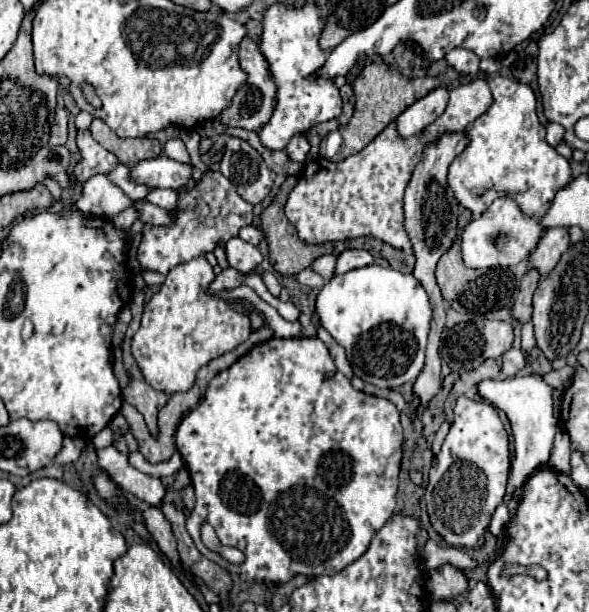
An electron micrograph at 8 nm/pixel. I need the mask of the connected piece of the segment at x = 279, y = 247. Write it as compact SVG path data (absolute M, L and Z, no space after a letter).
M288 176L280 186L270 206L260 214L262 230L268 242L268 258L278 274L292 276L300 272L300 238L294 226L284 216L284 204L298 182L296 176Z

